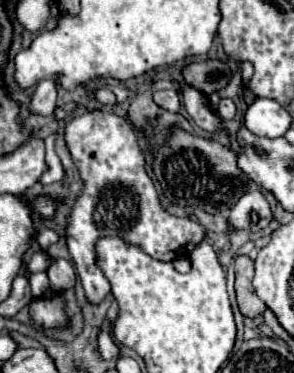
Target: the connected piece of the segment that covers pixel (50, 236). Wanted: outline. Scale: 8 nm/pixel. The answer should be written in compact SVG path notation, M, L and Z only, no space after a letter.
M45 228L45 230L41 230L41 234L37 236L37 242L39 242L39 244L41 244L41 248L45 250L47 246L51 246L51 244L59 242L59 234L57 234L55 230L51 230L51 228Z

